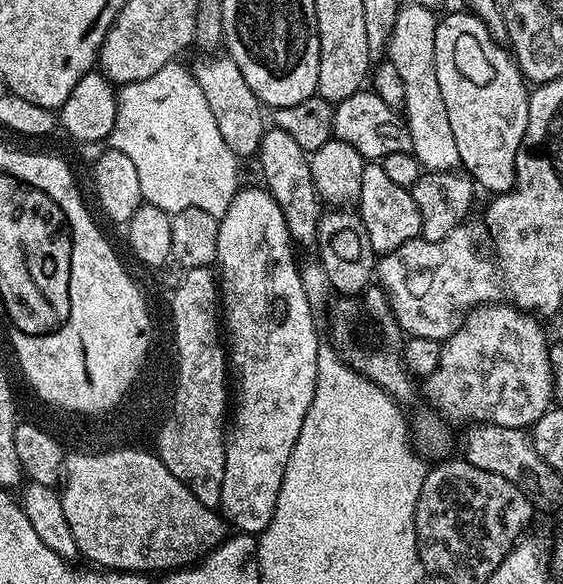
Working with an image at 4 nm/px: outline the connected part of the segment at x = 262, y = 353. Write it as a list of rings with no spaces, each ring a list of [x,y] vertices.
[[[244,188],[237,189],[234,200],[230,200],[230,208],[226,208],[226,212],[218,220],[220,227],[218,228],[218,252],[216,253],[215,265],[220,266],[218,274],[218,298],[222,303],[222,330],[226,335],[226,346],[230,351],[230,362],[234,367],[234,409],[230,414],[230,425],[226,430],[226,445],[224,448],[224,456],[226,458],[226,464],[224,465],[224,475],[222,476],[222,492],[220,493],[220,505],[219,509],[222,511],[223,517],[227,519],[229,523],[232,522],[236,525],[235,529],[242,534],[251,534],[253,536],[259,536],[263,534],[264,530],[270,524],[270,520],[274,516],[274,508],[278,504],[278,492],[282,488],[282,476],[286,476],[286,464],[290,460],[290,452],[294,452],[294,444],[298,440],[298,432],[302,432],[302,420],[306,420],[306,412],[310,408],[310,404],[314,400],[314,388],[316,387],[316,377],[318,376],[318,348],[322,344],[322,338],[316,335],[316,322],[314,313],[310,308],[310,304],[307,303],[306,292],[302,290],[302,280],[300,279],[300,269],[298,261],[296,262],[296,254],[294,249],[294,243],[290,232],[286,228],[286,216],[282,216],[282,208],[278,208],[278,204],[274,200],[274,196],[270,196],[267,190],[263,188],[257,188],[257,190],[244,190]]]

